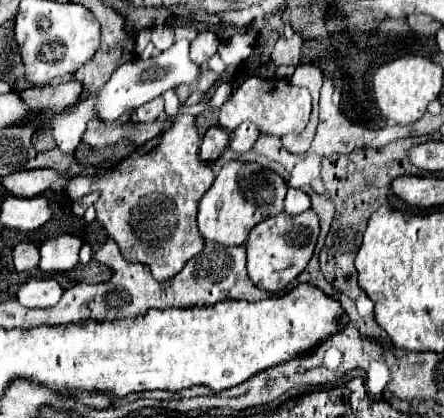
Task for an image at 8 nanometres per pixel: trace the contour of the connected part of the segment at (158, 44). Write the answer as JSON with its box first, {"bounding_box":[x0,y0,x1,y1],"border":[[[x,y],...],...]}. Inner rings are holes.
{"bounding_box":[151,24,175,52],"border":[[[167,24],[154,27],[151,32],[151,42],[161,52],[168,50],[175,43],[173,28]]]}

